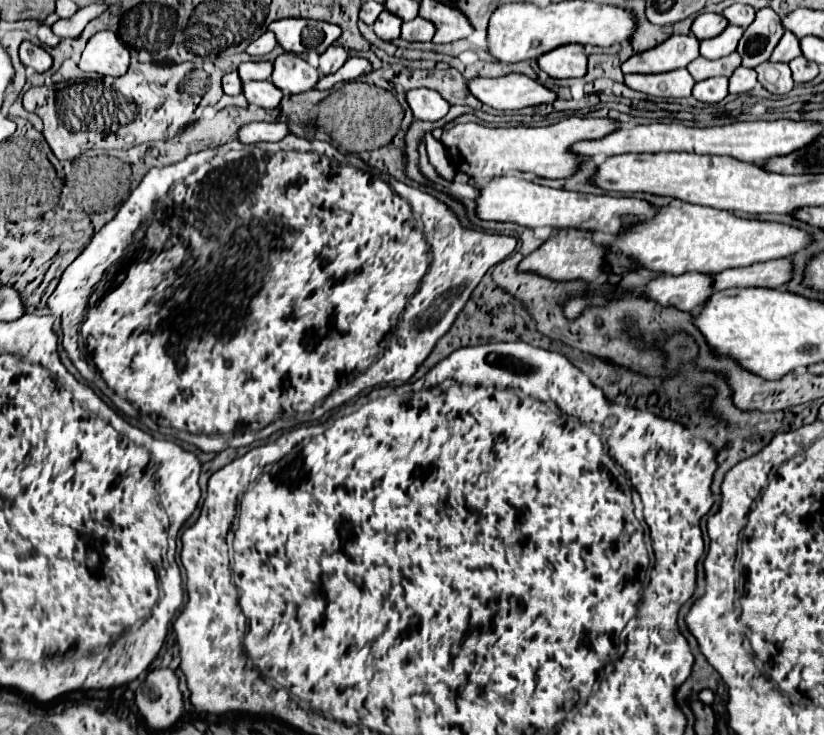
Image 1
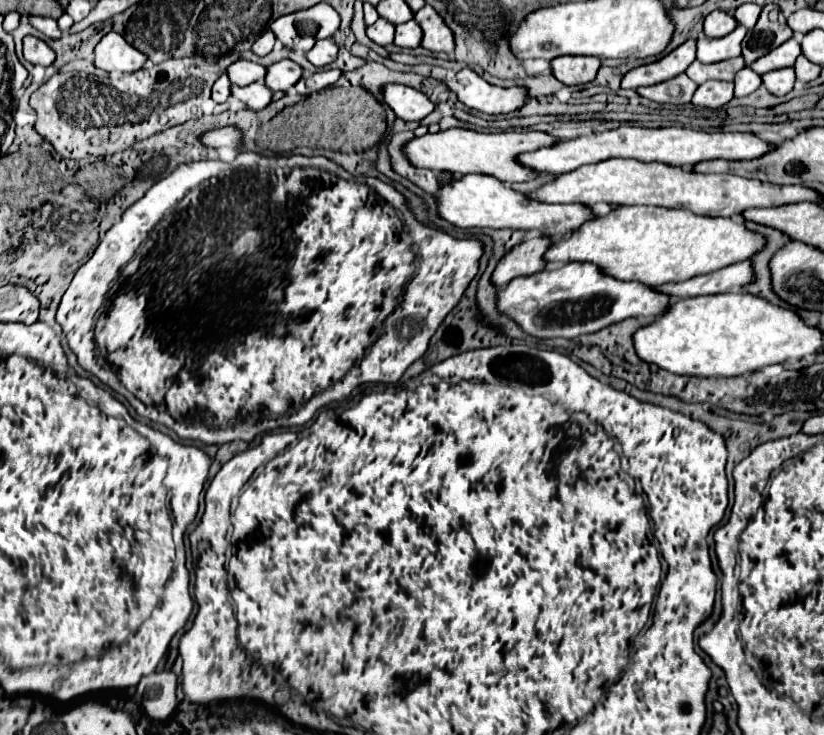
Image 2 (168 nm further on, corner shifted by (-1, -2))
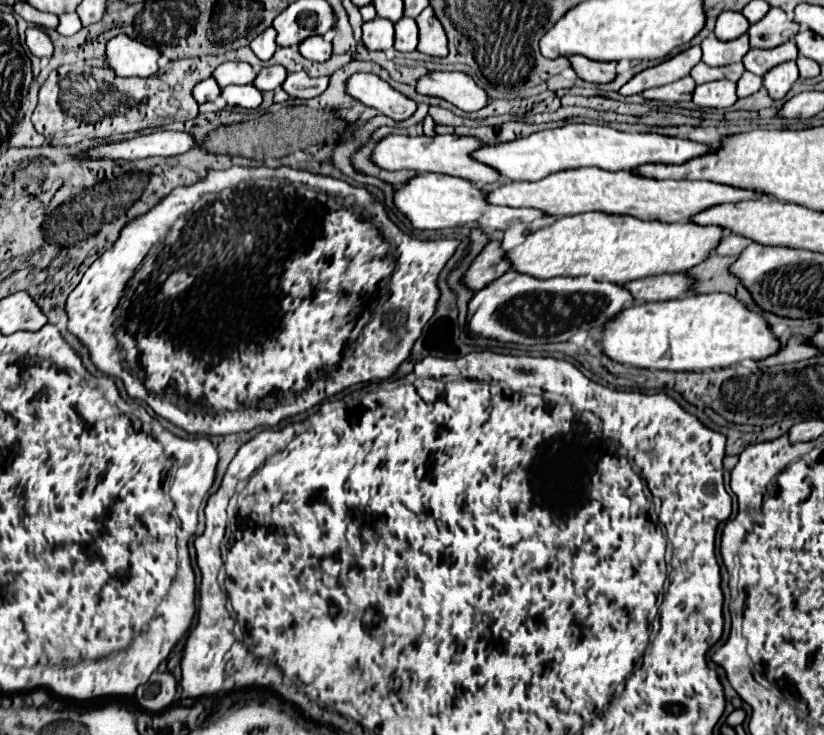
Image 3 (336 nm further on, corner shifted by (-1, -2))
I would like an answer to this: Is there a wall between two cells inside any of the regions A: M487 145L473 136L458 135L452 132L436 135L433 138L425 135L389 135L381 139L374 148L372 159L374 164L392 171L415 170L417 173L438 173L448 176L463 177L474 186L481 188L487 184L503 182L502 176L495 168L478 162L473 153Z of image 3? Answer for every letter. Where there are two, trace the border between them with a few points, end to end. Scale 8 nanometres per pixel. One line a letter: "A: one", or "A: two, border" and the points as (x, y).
A: one

